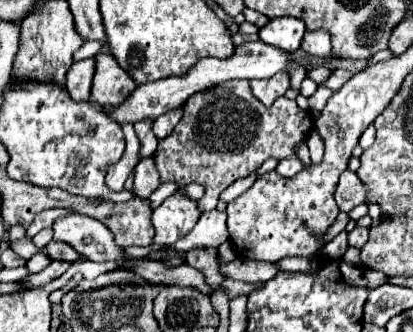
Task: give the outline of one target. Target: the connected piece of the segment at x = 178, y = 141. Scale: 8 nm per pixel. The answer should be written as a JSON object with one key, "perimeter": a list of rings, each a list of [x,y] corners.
{"perimeter":[[[247,80],[223,82],[213,90],[193,94],[185,102],[185,112],[171,136],[159,142],[155,164],[161,182],[177,182],[181,188],[189,182],[205,186],[205,196],[197,202],[201,212],[215,210],[219,194],[235,180],[255,172],[267,158],[287,158],[293,146],[305,142],[313,118],[301,110],[295,100],[279,98],[271,108],[265,108],[249,88]]]}

